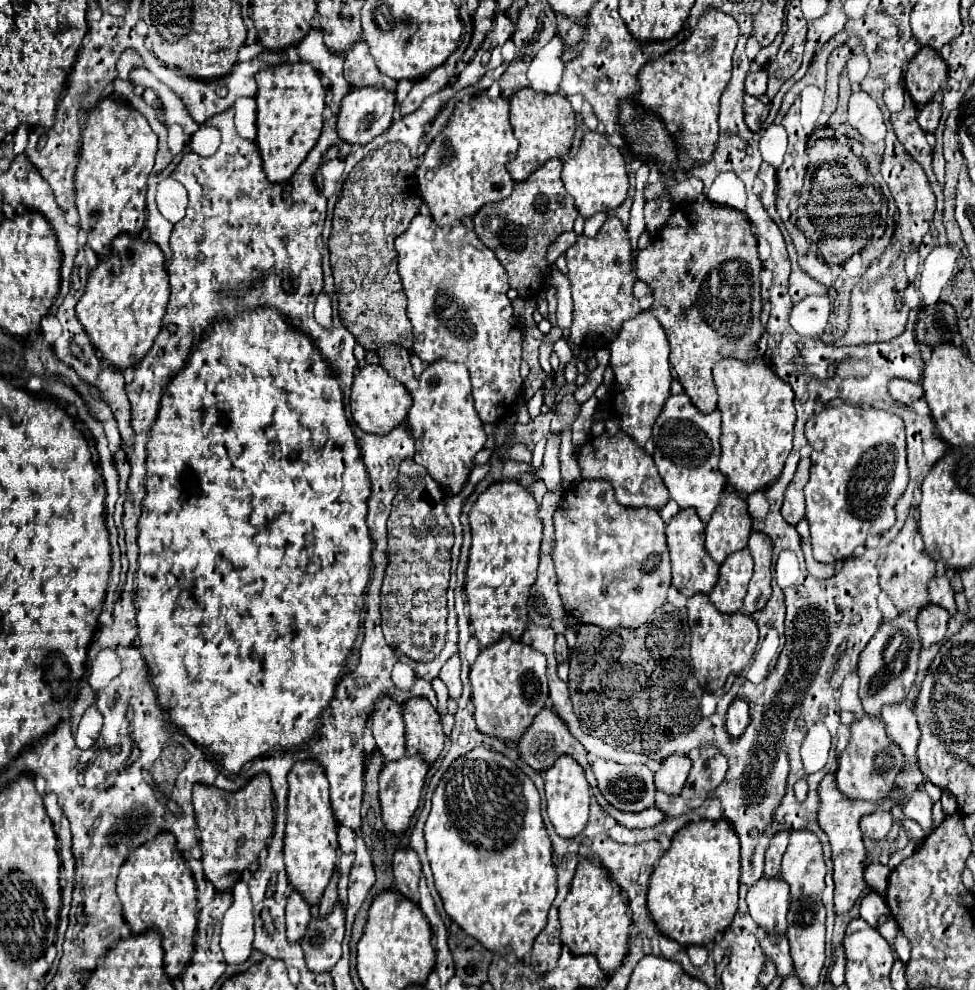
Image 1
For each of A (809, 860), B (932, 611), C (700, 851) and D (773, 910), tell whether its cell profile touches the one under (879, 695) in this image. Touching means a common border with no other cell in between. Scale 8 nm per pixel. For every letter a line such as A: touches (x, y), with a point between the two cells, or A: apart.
A: apart
B: touches (918, 631)
C: apart
D: apart

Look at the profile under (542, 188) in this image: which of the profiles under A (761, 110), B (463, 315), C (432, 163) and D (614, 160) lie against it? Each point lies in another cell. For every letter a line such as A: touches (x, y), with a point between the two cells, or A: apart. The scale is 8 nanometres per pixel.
A: apart
B: touches (495, 255)
C: touches (498, 201)
D: touches (566, 191)

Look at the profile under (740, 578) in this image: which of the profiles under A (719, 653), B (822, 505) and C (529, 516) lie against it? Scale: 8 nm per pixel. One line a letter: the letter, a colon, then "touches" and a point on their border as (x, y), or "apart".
A: touches (719, 610)
B: apart
C: apart

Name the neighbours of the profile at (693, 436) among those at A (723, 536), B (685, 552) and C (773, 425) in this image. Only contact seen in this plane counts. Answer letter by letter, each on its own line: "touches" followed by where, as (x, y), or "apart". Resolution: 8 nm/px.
A: touches (716, 507)
B: touches (696, 513)
C: touches (719, 447)

